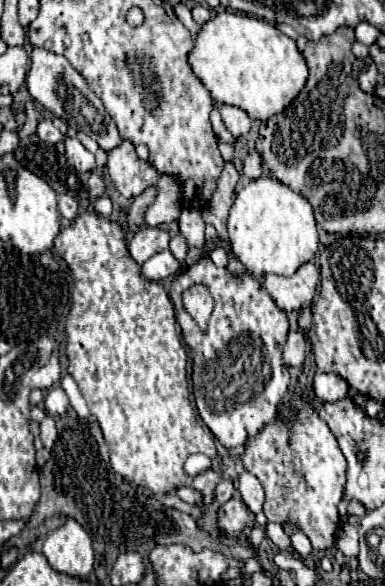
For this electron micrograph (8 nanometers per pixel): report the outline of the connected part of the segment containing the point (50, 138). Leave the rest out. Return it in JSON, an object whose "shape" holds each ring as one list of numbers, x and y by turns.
{"shape":[[41,119,41,121,39,121,37,135,39,135,39,139,41,139,41,141,51,143,51,145,55,145,55,143,63,141,63,135,61,135,61,133,59,133,59,129,51,123,51,119]]}

